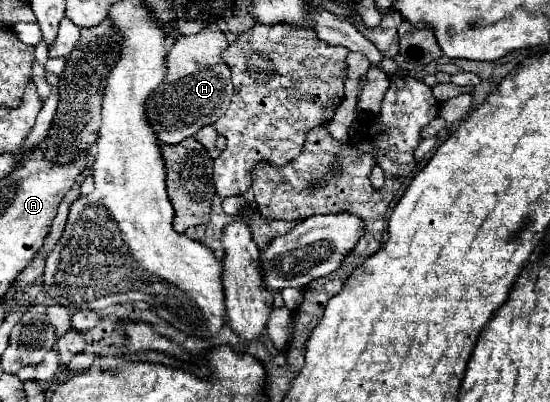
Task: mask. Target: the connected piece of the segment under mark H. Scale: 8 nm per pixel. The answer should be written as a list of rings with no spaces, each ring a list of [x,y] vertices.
[[[202,29],[196,35],[176,39],[166,57],[168,75],[148,99],[148,117],[160,143],[174,145],[184,141],[186,137],[192,137],[200,127],[212,125],[226,113],[234,93],[230,69],[222,61],[222,51],[226,47],[226,33],[212,29]]]

